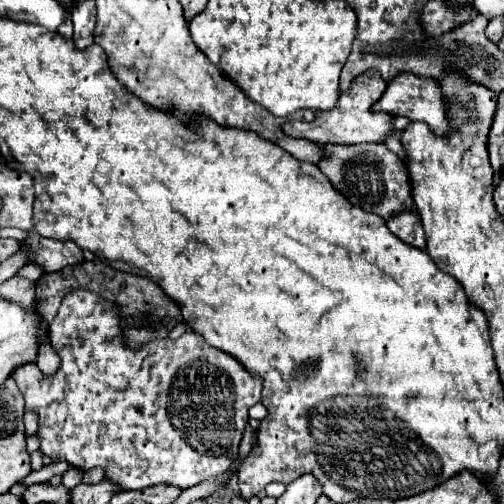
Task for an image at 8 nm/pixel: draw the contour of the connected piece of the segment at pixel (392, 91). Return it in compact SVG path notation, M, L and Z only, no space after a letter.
M409 72L397 74L391 82L387 82L387 90L375 102L373 110L395 114L395 116L405 116L409 120L425 122L431 128L431 132L437 134L437 136L445 136L449 132L449 120L447 120L447 114L445 114L445 108L443 108L441 88L431 78L419 78L419 76L409 74Z

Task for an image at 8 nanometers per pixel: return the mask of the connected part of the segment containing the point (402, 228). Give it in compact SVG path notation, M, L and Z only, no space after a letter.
M403 212L397 218L389 220L387 222L387 228L397 238L401 238L405 244L411 244L411 246L421 248L421 250L425 248L425 236L423 236L423 228L421 228L421 222L419 222L419 216L417 214Z

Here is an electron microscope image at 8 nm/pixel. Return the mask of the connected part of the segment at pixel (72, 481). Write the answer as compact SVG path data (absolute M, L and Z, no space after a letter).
M71 466L71 468L63 474L63 486L71 490L71 488L75 488L75 486L81 482L81 478L83 478L83 470Z

